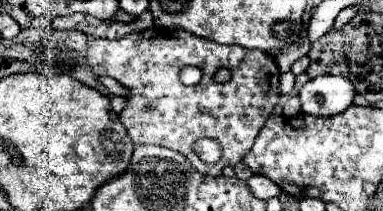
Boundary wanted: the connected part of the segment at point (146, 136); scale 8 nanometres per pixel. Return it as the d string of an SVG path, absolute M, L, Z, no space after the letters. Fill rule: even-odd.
M148 28L144 32L132 32L120 40L108 40L108 38L94 38L88 36L88 64L92 70L100 76L110 76L118 80L122 86L128 86L132 90L128 108L120 114L120 122L126 126L130 138L134 144L158 144L166 146L172 150L182 152L196 170L208 176L218 176L224 166L234 166L240 162L248 150L254 144L254 138L258 136L260 128L264 126L266 118L272 114L272 108L280 100L280 88L278 88L278 78L280 78L280 68L276 60L262 52L262 50L248 50L242 46L224 46L216 44L206 38L198 38L194 34L188 34L184 30L164 30L164 28ZM182 66L198 66L204 76L196 86L184 86L178 78L178 72ZM218 68L230 68L232 70L232 80L226 84L214 82L214 72ZM200 138L212 138L220 144L222 148L222 158L216 164L204 164L196 152L194 152L194 142Z

